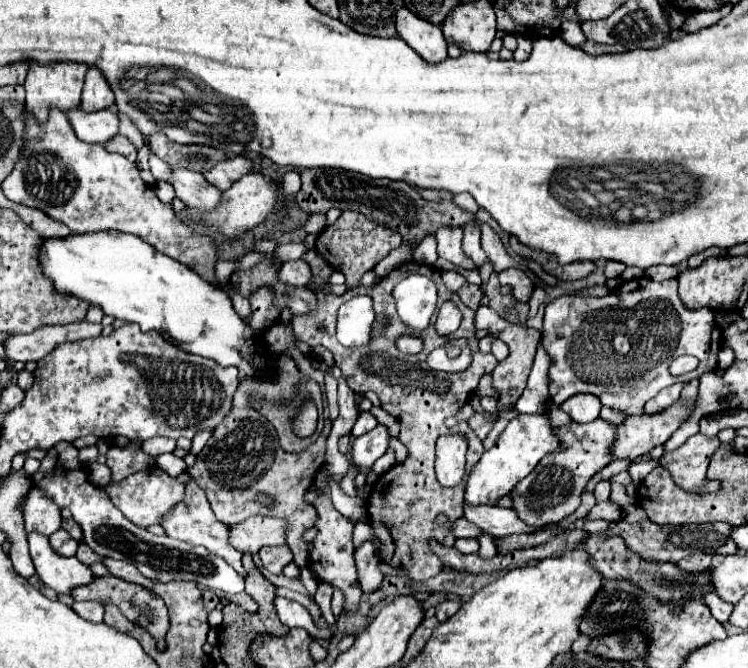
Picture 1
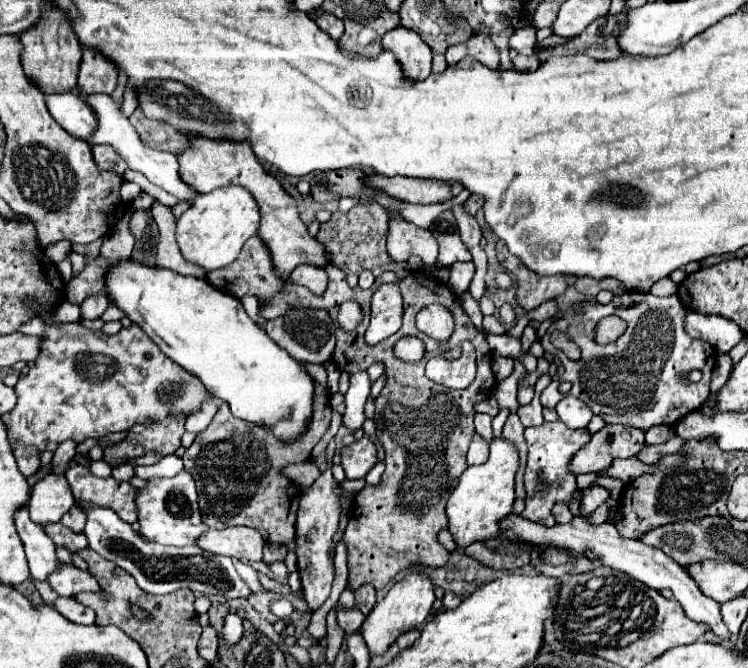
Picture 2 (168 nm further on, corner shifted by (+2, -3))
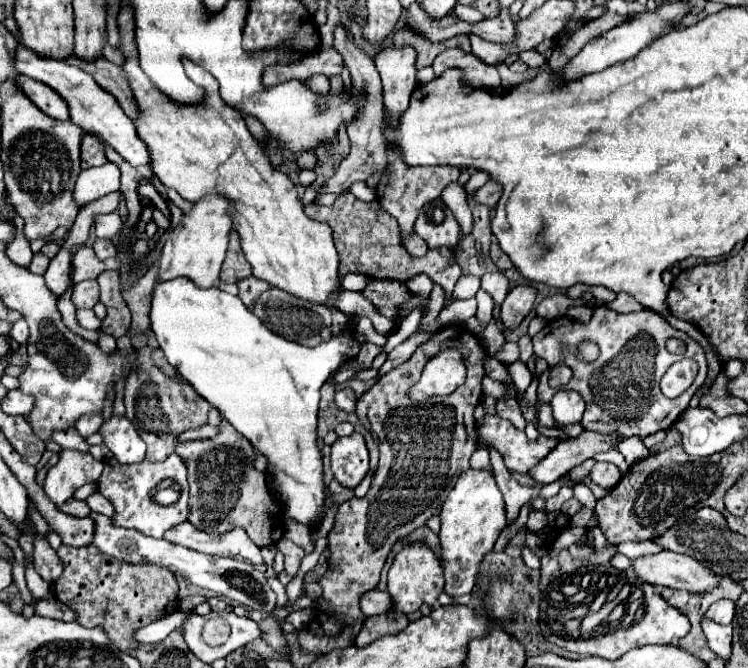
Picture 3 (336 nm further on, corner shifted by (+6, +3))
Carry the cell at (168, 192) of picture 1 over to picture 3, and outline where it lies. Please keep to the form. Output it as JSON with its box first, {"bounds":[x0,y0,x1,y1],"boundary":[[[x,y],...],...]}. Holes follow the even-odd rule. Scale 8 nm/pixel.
{"bounds":[123,265,157,337],"boundary":[[[153,265],[137,283],[131,291],[123,293],[123,299],[127,301],[127,307],[131,309],[131,327],[129,327],[129,337],[145,333],[149,327],[147,311],[151,309],[151,295],[153,295],[153,285],[155,285],[155,275],[157,275],[157,265]]]}

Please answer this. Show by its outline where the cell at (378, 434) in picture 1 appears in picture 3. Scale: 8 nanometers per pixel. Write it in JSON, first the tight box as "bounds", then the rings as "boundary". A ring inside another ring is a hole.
{"bounds":[331,433,369,489],"boundary":[[[359,433],[339,437],[331,445],[331,471],[333,477],[349,489],[355,489],[363,481],[369,471],[369,453]]]}

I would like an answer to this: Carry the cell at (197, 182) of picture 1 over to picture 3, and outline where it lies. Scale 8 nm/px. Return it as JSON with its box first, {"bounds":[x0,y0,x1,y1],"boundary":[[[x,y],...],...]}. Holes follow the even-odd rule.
{"bounds":[15,43,149,167],"boundary":[[[21,43],[17,45],[15,51],[15,69],[23,75],[29,75],[45,85],[49,85],[55,93],[59,93],[59,97],[67,103],[69,111],[71,111],[71,121],[79,127],[83,127],[85,131],[95,133],[97,137],[101,137],[105,143],[109,143],[113,149],[117,149],[127,163],[131,163],[133,167],[139,165],[147,165],[149,163],[149,153],[145,143],[137,137],[137,131],[131,123],[131,119],[123,113],[123,109],[119,107],[119,103],[115,101],[115,97],[111,97],[107,91],[103,91],[93,79],[91,75],[87,75],[85,71],[79,71],[79,67],[73,65],[65,65],[59,59],[51,59],[51,57],[43,57],[27,47],[23,47]]]}

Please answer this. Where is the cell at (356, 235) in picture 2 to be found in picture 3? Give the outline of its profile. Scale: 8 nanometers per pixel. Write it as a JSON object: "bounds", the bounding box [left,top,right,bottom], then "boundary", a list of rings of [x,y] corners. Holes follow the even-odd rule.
{"bounds":[305,193,461,307],"boundary":[[[343,193],[337,197],[337,201],[331,207],[311,203],[305,207],[305,213],[311,219],[327,223],[333,229],[333,241],[341,257],[341,267],[339,267],[341,275],[363,273],[369,279],[393,279],[405,283],[417,273],[427,273],[433,283],[443,287],[446,299],[444,307],[454,301],[453,287],[461,277],[461,269],[457,263],[451,261],[449,257],[451,251],[447,247],[437,247],[437,249],[429,249],[429,255],[413,259],[399,241],[399,225],[395,223],[395,217],[387,215],[387,211],[379,207],[379,201],[355,203],[355,197],[351,193]]]}

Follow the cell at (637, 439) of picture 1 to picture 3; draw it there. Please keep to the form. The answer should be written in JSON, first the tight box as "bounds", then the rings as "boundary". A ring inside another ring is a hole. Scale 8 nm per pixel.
{"bounds":[527,431,617,485],"boundary":[[[583,431],[579,437],[559,443],[547,457],[543,457],[535,467],[531,467],[527,475],[541,485],[553,483],[559,477],[567,475],[573,467],[591,459],[595,453],[613,449],[615,441],[617,441],[615,437],[605,437],[593,431]]]}

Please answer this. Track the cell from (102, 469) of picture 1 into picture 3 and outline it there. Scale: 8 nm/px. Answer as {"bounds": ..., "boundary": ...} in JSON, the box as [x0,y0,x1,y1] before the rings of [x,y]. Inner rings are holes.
{"bounds":[51,427,87,451],"boundary":[[[69,427],[65,431],[53,431],[51,441],[59,443],[63,449],[77,449],[77,451],[87,451],[87,443],[85,439],[77,433],[75,427]]]}

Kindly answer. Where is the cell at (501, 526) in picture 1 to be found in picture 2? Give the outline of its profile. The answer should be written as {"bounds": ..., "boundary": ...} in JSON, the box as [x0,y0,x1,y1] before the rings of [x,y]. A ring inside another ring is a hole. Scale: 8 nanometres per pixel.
{"bounds":[499,513,729,637],"boundary":[[[511,513],[511,517],[503,517],[503,521],[499,521],[499,529],[501,531],[511,531],[519,539],[525,539],[525,541],[529,541],[533,545],[553,545],[553,547],[559,545],[559,547],[573,549],[577,555],[583,555],[583,553],[591,551],[603,567],[613,567],[617,571],[623,571],[623,573],[631,575],[633,579],[637,579],[637,581],[641,581],[641,583],[645,583],[645,585],[649,585],[651,589],[657,589],[657,591],[669,587],[673,591],[673,597],[685,609],[687,617],[691,617],[693,621],[707,623],[709,629],[713,633],[717,633],[719,637],[729,637],[729,631],[727,631],[727,627],[723,625],[723,619],[721,619],[721,605],[717,601],[711,601],[707,595],[703,595],[699,591],[699,587],[695,585],[695,581],[691,579],[691,575],[687,573],[685,567],[679,567],[675,561],[671,561],[657,547],[643,545],[637,539],[619,537],[619,531],[615,529],[613,523],[603,523],[599,527],[593,527],[583,517],[575,515],[573,521],[567,523],[567,525],[545,527],[545,525],[535,523],[535,521],[525,521],[521,515],[513,515]]]}

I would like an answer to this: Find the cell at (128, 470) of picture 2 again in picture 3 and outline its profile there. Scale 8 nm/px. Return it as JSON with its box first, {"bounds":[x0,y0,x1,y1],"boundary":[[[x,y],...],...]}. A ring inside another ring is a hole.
{"bounds":[43,449,103,505],"boundary":[[[63,449],[59,453],[59,463],[51,467],[45,477],[43,491],[55,505],[61,505],[73,497],[75,489],[97,481],[101,471],[103,463],[93,459],[93,455],[75,449]]]}

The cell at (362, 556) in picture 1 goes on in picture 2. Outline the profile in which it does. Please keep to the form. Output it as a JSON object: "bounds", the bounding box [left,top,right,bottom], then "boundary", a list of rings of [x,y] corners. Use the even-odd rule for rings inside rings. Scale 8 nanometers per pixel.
{"bounds":[355,585,375,615],"boundary":[[[361,585],[355,591],[355,603],[363,615],[369,615],[373,605],[375,605],[375,587],[373,585]]]}

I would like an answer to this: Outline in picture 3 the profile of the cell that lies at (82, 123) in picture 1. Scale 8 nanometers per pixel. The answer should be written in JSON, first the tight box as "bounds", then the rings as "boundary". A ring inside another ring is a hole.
{"bounds":[15,75,69,121],"boundary":[[[15,75],[15,85],[49,117],[53,119],[61,119],[67,121],[69,119],[69,109],[67,103],[55,93],[51,91],[51,87],[47,87],[45,83],[39,83],[35,79],[27,79],[25,75]]]}

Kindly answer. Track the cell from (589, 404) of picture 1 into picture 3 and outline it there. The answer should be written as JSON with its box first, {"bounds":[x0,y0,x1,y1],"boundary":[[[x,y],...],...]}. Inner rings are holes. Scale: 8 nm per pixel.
{"bounds":[551,389,585,425],"boundary":[[[559,389],[551,399],[551,405],[553,405],[553,417],[561,425],[579,423],[585,411],[583,397],[577,391],[567,391],[567,389]]]}

